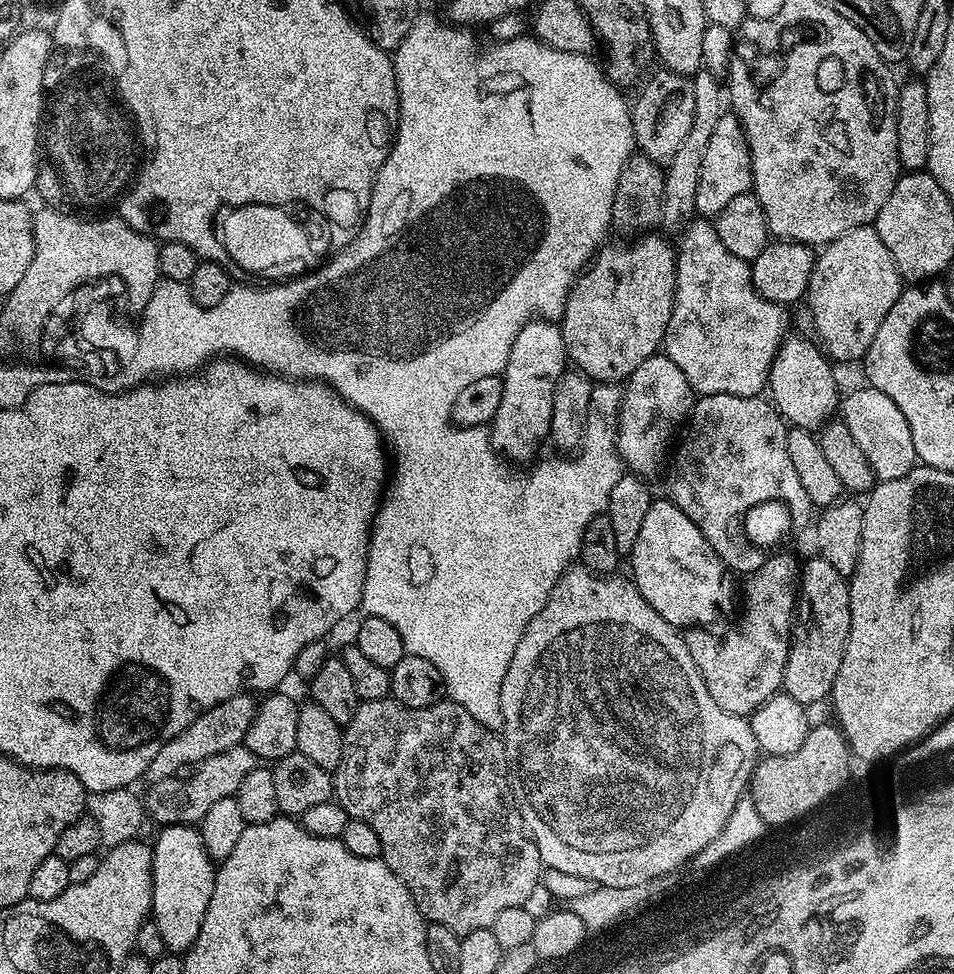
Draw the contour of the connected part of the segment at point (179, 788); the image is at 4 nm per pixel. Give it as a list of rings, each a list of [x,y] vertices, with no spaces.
[[[243,743],[234,745],[232,749],[223,750],[222,753],[208,757],[200,764],[195,765],[194,773],[189,780],[183,780],[183,775],[177,774],[160,781],[157,784],[148,784],[148,796],[143,797],[143,805],[147,815],[157,820],[157,825],[191,824],[199,825],[200,819],[222,798],[236,795],[238,786],[242,786],[246,774],[258,767],[256,755]]]

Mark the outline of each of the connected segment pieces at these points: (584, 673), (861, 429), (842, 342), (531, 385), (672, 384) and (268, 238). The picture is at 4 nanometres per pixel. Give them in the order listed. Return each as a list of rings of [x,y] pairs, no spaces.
[[[573,566],[565,572],[554,586],[546,606],[542,606],[542,610],[534,614],[530,626],[526,626],[502,682],[500,709],[504,715],[502,739],[508,754],[512,793],[516,796],[524,827],[538,846],[541,865],[562,870],[562,874],[578,874],[578,878],[586,878],[596,886],[638,886],[642,882],[659,881],[668,872],[684,867],[726,825],[737,801],[745,795],[758,763],[751,723],[745,717],[722,710],[722,706],[710,698],[710,690],[706,690],[706,682],[698,666],[694,666],[694,658],[690,658],[683,635],[642,598],[631,579],[624,577],[623,580],[620,574],[589,572],[583,566]]]
[[[871,386],[856,388],[845,395],[842,400],[842,418],[846,426],[850,426],[850,434],[862,446],[862,454],[866,454],[866,462],[874,470],[877,481],[902,478],[912,468],[917,467],[914,438],[910,438],[910,426],[906,426],[906,417],[898,406],[894,406],[891,398],[886,398],[882,390]]]
[[[875,227],[855,228],[832,244],[823,245],[806,293],[806,305],[812,311],[812,324],[820,335],[823,351],[833,361],[863,361],[874,334],[878,334],[878,326],[882,326],[882,318],[890,314],[890,306],[898,302],[901,291],[894,258],[890,258],[890,250],[878,238]]]
[[[537,318],[529,320],[518,330],[518,338],[514,338],[514,346],[502,373],[502,402],[498,402],[498,414],[490,425],[492,443],[496,445],[497,452],[509,461],[535,461],[540,443],[549,439],[554,414],[554,394],[560,375],[566,370],[567,360],[568,351],[559,323]]]
[[[657,354],[646,358],[634,374],[630,374],[622,388],[620,417],[616,423],[616,445],[620,459],[629,473],[652,478],[660,463],[669,455],[668,443],[676,427],[687,421],[694,403],[694,393],[686,374],[674,366],[669,356]]]
[[[244,204],[240,208],[229,207],[223,213],[224,221],[219,221],[218,235],[224,244],[229,261],[237,264],[252,276],[261,276],[264,282],[283,282],[289,278],[303,276],[323,265],[333,255],[332,240],[342,236],[341,229],[327,223],[316,224],[312,229],[303,228],[287,207],[278,204]]]

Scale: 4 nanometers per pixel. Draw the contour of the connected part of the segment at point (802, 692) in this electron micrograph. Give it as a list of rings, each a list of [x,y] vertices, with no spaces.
[[[813,558],[808,565],[803,565],[798,576],[798,599],[792,634],[788,646],[788,661],[784,667],[783,691],[788,693],[794,702],[805,706],[813,706],[819,700],[827,701],[832,695],[834,678],[838,674],[838,666],[842,666],[842,654],[850,634],[850,590],[848,580],[830,566],[830,562]]]

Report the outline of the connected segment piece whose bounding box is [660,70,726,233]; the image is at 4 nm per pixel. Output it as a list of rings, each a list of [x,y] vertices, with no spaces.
[[[701,70],[691,77],[694,86],[694,122],[682,146],[678,146],[678,154],[669,160],[664,168],[664,197],[662,198],[662,214],[660,224],[668,227],[669,233],[679,233],[688,227],[690,221],[697,215],[696,195],[698,194],[698,174],[702,174],[702,158],[706,154],[706,145],[710,143],[710,134],[718,118],[726,115],[726,92],[722,87],[719,75],[707,70]]]

